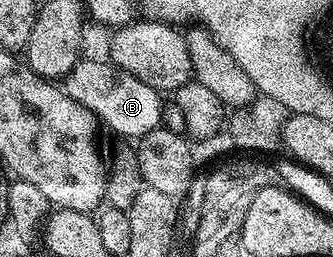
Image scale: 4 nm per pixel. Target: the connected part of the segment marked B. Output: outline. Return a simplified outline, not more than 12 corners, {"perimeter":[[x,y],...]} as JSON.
{"perimeter":[[107,60],[77,61],[68,97],[121,138],[161,128],[161,94]]}

